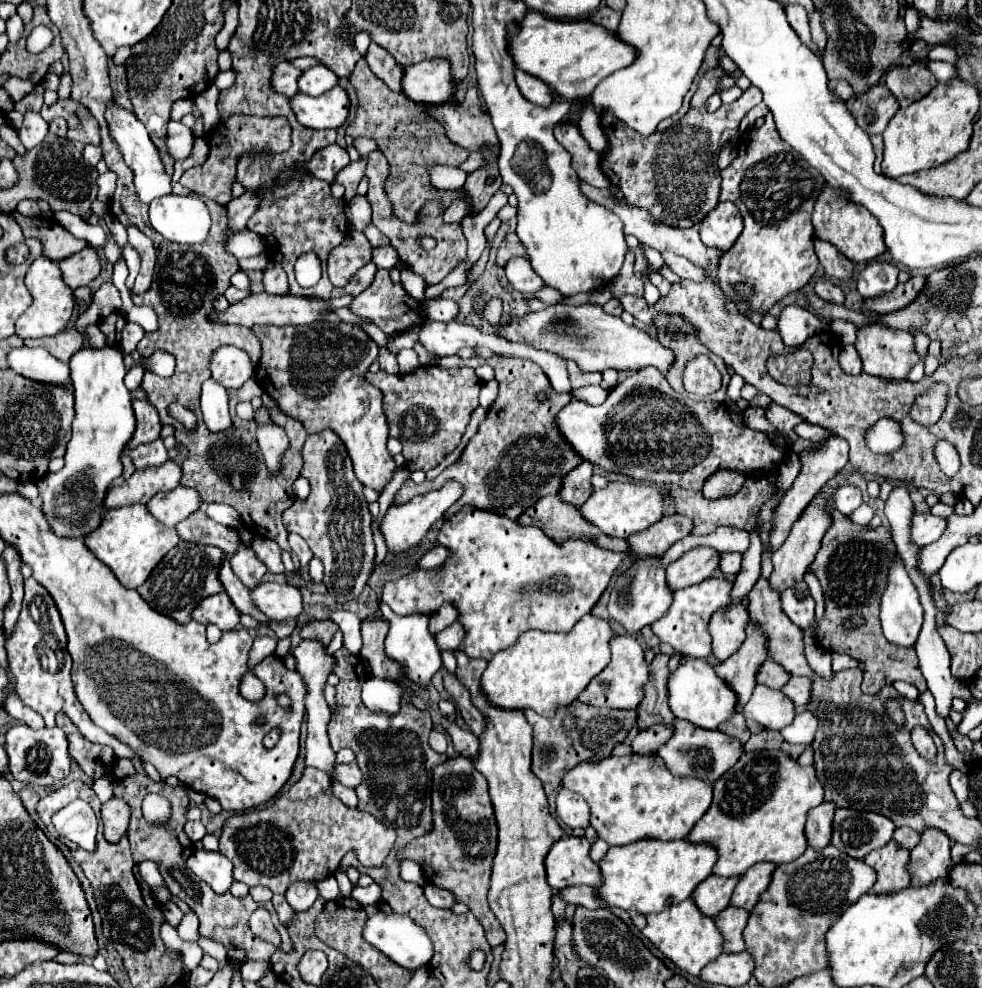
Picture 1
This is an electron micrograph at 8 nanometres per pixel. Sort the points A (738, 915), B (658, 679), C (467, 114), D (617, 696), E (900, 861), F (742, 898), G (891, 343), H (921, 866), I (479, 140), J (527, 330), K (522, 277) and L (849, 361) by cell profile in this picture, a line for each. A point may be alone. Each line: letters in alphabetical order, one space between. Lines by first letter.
A
B
C I
D
E
F
G
H
J
K
L

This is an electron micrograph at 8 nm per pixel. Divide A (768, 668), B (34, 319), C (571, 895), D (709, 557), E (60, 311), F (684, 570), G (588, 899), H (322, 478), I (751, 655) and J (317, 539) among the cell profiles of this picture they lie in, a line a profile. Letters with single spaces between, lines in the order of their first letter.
A
B E
C G
D F
H J
I

